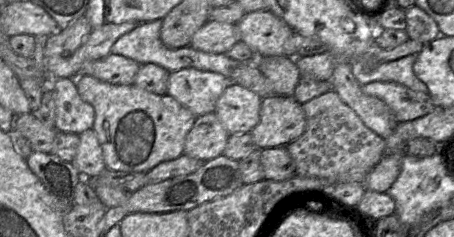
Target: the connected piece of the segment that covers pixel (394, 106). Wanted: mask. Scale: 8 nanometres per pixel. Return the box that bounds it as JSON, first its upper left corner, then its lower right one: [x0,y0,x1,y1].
[363,82,434,123]

